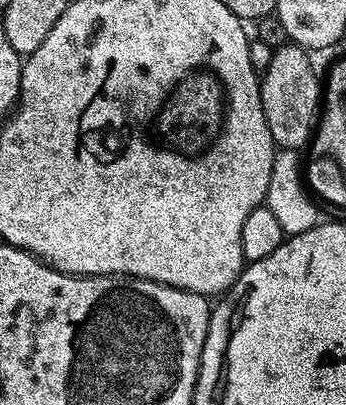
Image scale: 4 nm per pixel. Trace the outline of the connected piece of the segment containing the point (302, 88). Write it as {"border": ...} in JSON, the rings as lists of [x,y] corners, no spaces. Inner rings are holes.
{"border":[[[285,42],[276,49],[271,58],[271,66],[260,73],[261,101],[263,102],[263,118],[267,118],[267,130],[271,130],[271,138],[278,149],[292,148],[301,150],[312,141],[323,103],[323,84],[317,80],[317,72],[309,61],[310,53],[300,44]]]}

